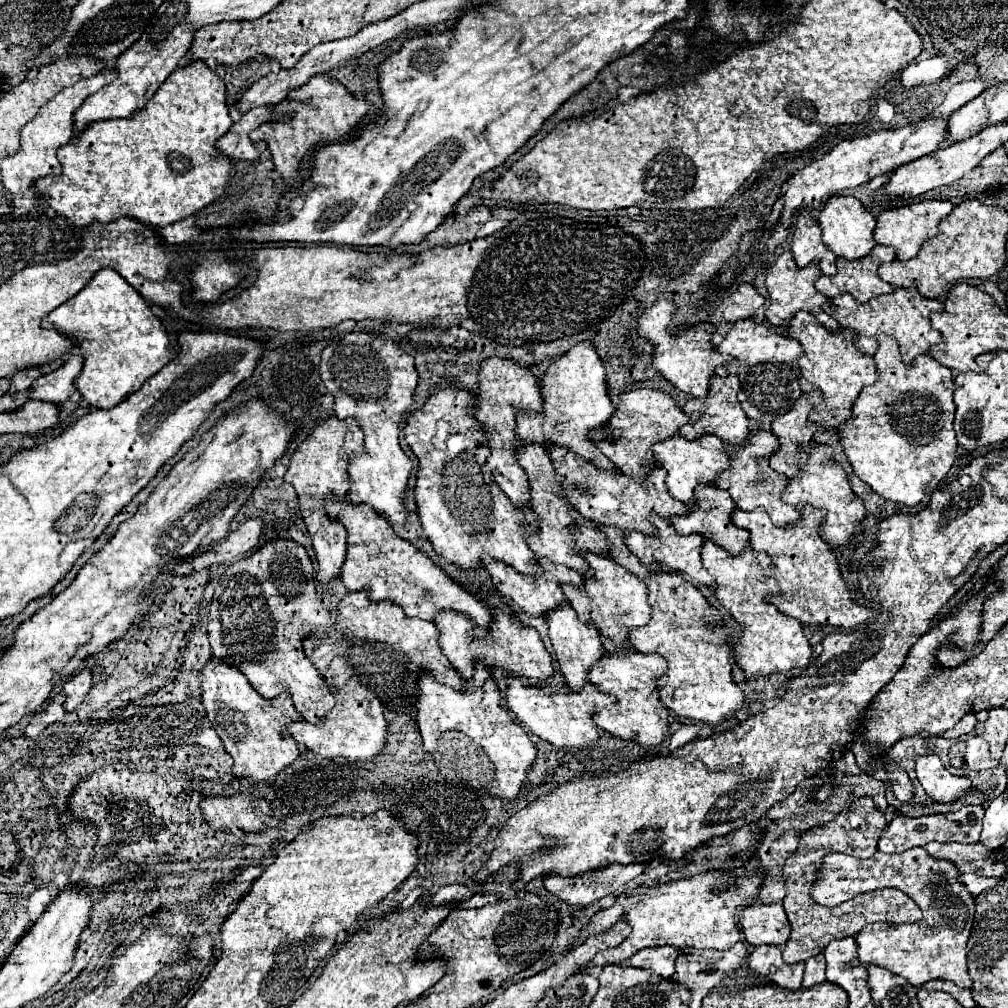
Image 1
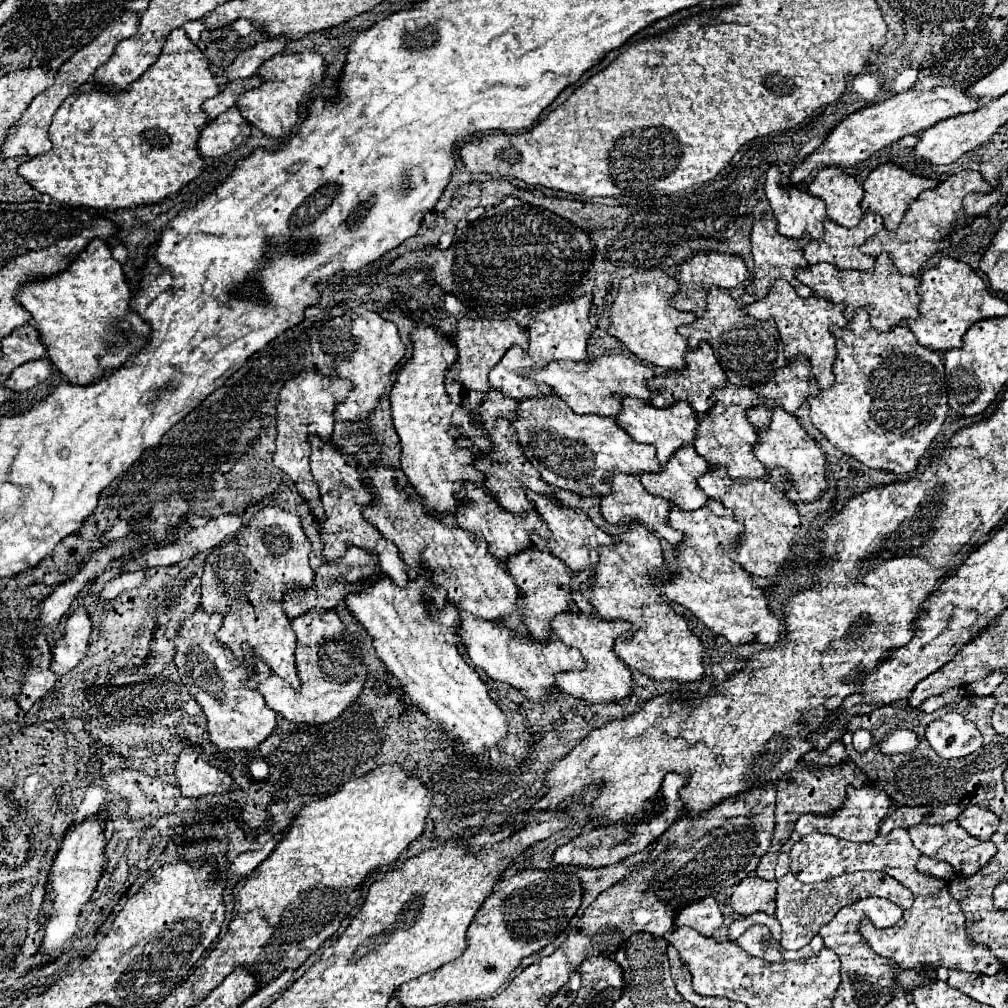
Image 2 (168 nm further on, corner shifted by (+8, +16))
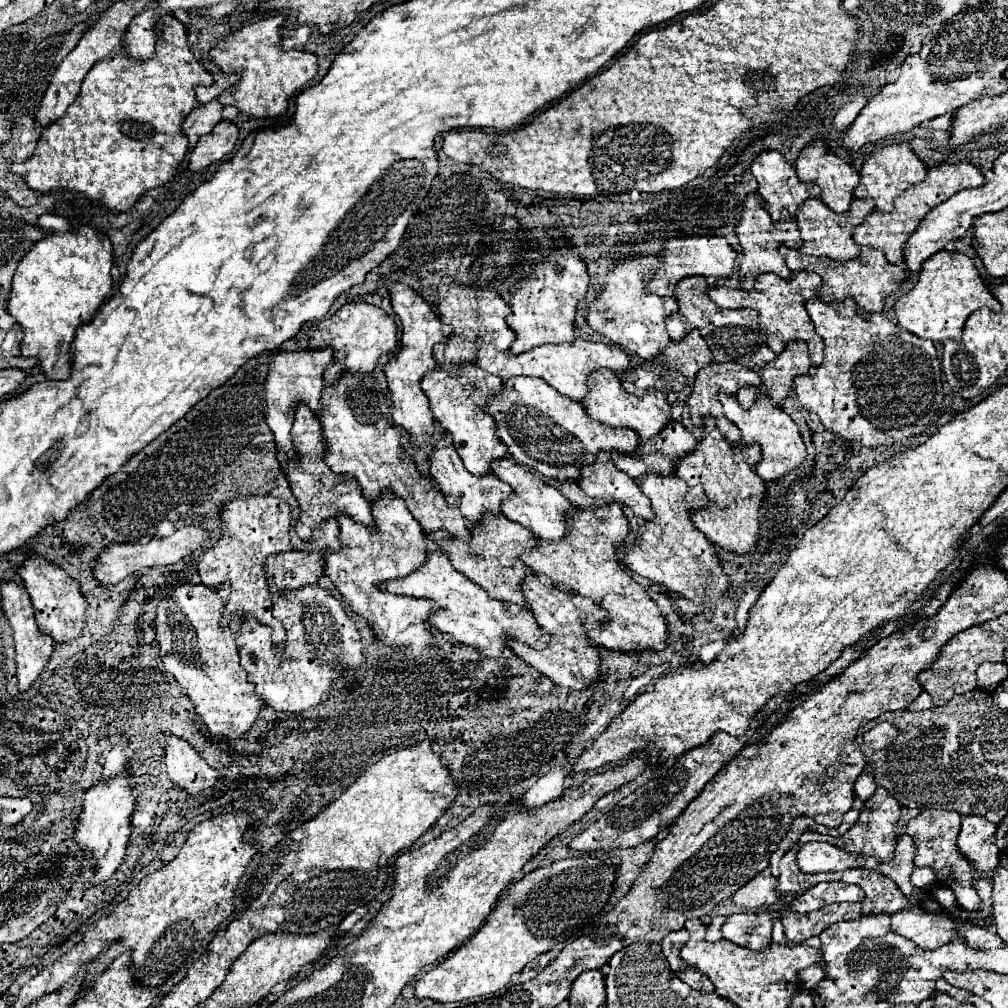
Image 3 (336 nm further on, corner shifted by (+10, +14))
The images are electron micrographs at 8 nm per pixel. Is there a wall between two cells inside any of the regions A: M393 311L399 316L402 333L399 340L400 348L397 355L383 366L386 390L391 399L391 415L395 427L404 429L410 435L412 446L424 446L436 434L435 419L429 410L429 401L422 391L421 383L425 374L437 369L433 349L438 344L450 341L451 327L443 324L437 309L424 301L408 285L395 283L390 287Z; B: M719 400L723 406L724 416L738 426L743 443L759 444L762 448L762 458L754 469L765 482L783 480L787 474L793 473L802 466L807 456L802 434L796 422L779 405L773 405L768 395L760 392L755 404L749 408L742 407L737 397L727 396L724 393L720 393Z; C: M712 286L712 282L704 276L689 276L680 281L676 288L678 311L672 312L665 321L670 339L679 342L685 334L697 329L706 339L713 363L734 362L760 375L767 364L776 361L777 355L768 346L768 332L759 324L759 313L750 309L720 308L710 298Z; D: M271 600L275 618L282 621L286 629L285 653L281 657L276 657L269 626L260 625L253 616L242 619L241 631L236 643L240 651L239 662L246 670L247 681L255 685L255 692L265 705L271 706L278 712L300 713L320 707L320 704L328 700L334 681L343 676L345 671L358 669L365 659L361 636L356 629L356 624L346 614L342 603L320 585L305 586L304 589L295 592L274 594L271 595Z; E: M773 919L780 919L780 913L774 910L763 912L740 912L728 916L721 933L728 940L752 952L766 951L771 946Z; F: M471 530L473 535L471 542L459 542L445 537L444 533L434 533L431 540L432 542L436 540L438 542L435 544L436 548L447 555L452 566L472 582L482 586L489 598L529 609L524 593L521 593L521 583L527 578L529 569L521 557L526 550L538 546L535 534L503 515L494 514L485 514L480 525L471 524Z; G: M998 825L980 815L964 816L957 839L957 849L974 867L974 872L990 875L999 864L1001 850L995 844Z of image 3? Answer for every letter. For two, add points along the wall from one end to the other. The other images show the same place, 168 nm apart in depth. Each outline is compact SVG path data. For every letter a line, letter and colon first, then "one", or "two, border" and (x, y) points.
A: one
B: one
C: one
D: one
E: one
F: one
G: one

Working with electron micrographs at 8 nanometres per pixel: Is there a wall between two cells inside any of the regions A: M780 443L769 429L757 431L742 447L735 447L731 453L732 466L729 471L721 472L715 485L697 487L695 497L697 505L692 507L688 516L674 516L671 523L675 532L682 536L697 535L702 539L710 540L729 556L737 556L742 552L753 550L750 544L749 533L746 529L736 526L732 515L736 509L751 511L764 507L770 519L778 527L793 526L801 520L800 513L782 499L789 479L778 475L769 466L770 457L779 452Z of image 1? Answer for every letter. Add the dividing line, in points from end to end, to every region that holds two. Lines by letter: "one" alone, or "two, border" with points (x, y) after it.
A: two, border (715, 484), (729, 494), (737, 508)

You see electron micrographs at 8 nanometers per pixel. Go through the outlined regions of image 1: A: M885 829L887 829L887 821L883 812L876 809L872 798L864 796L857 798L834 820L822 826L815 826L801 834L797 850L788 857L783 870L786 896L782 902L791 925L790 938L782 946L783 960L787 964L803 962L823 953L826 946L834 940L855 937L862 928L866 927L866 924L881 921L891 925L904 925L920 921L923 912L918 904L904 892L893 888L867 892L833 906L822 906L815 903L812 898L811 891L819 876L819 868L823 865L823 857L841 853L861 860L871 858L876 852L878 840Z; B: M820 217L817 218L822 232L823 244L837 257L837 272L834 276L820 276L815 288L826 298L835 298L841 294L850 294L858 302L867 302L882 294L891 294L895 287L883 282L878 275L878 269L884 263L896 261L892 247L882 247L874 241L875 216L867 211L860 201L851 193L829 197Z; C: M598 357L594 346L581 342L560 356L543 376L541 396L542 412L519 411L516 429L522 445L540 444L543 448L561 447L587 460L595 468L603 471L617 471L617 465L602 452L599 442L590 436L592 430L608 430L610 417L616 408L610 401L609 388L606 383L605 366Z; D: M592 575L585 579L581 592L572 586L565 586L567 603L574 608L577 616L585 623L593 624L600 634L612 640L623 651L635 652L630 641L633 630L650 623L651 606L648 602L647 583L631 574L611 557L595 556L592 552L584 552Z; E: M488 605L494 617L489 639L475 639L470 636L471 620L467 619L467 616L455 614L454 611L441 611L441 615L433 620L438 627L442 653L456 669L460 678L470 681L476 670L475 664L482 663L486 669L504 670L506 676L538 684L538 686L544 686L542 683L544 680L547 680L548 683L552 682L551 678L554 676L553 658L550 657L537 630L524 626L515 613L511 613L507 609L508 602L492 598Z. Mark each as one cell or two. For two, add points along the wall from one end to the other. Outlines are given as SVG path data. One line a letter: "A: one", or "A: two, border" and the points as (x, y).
A: one
B: two, border (876, 244), (867, 255), (858, 259), (837, 258)
C: one
D: one
E: one

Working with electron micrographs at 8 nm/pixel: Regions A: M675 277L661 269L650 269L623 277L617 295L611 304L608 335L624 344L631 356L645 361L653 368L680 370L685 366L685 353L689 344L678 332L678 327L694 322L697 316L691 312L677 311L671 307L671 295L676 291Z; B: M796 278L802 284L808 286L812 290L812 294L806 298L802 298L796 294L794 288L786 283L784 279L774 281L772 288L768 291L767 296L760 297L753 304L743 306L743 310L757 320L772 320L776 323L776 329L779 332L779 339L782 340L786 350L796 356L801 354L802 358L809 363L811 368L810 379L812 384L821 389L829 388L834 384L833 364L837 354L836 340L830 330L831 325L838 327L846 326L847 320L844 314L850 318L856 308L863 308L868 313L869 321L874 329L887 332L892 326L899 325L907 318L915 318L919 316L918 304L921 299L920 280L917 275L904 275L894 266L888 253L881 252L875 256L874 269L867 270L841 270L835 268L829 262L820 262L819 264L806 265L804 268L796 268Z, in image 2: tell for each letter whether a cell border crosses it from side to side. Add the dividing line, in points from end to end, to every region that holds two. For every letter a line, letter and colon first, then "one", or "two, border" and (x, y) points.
A: one
B: two, border (812, 293), (817, 292), (820, 295), (827, 296), (837, 303), (844, 313)

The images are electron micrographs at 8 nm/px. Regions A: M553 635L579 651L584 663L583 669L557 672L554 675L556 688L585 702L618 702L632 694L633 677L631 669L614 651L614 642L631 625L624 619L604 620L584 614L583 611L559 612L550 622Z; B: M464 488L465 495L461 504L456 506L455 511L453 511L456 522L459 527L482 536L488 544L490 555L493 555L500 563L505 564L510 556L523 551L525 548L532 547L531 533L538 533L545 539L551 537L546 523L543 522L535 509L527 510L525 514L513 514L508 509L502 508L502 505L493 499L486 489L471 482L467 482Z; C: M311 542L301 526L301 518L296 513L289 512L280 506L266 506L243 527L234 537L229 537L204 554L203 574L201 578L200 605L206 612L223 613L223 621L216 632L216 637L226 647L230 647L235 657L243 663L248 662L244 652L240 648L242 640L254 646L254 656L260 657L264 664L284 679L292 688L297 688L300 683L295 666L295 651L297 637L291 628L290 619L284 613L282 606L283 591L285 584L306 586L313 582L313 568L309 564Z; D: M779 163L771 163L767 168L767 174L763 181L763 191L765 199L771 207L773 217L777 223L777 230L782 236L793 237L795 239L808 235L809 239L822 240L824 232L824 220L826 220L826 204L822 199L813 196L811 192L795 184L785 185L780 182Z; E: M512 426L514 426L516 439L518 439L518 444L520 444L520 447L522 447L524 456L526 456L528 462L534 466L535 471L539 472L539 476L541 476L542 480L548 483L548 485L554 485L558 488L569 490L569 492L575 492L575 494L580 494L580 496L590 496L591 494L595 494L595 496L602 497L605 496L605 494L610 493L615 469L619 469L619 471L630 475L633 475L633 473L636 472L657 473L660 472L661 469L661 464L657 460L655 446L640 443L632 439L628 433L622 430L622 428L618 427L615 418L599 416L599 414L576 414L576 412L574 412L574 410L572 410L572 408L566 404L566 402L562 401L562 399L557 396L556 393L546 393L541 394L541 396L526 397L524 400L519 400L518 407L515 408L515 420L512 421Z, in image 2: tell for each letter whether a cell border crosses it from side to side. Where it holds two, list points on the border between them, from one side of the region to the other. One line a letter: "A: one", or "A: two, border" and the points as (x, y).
A: one
B: one
C: one
D: one
E: one

